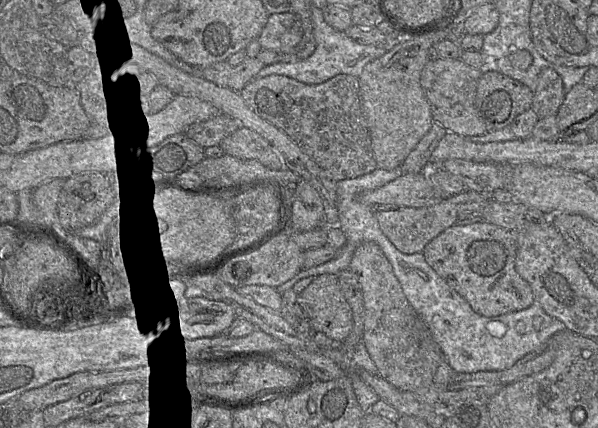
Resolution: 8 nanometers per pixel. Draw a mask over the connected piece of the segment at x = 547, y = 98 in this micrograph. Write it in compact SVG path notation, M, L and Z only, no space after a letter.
M551 68L538 74L537 88L533 95L531 110L538 119L556 116L565 97L561 76Z

